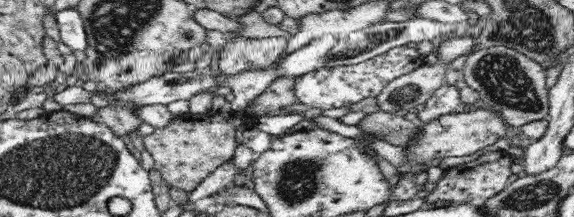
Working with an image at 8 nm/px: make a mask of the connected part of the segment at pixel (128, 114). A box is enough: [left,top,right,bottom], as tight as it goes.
[92,99,141,139]

